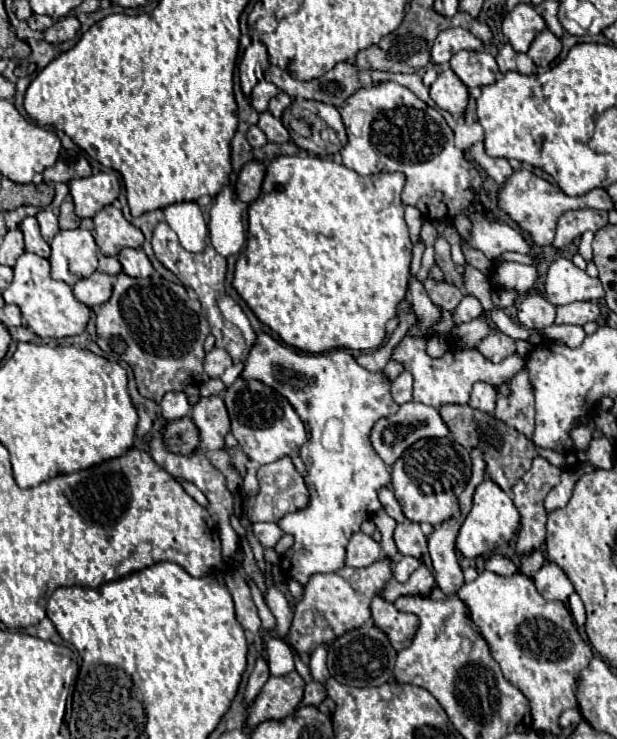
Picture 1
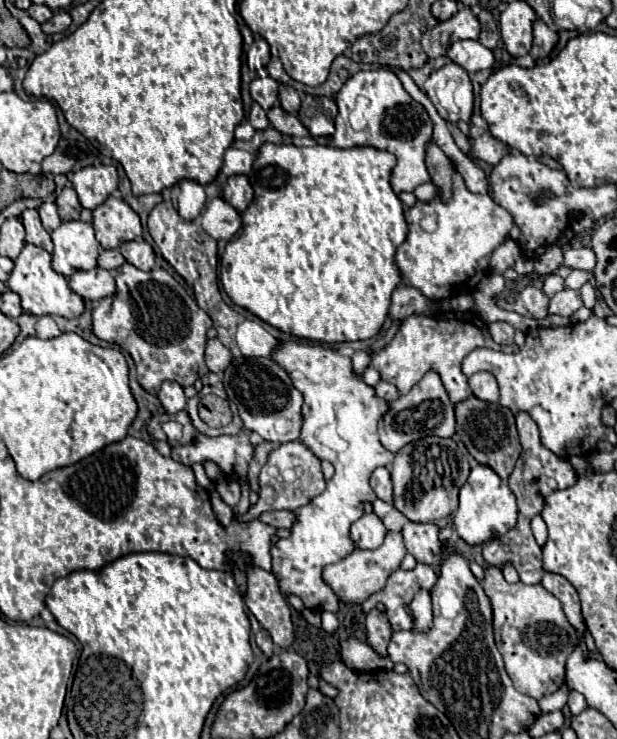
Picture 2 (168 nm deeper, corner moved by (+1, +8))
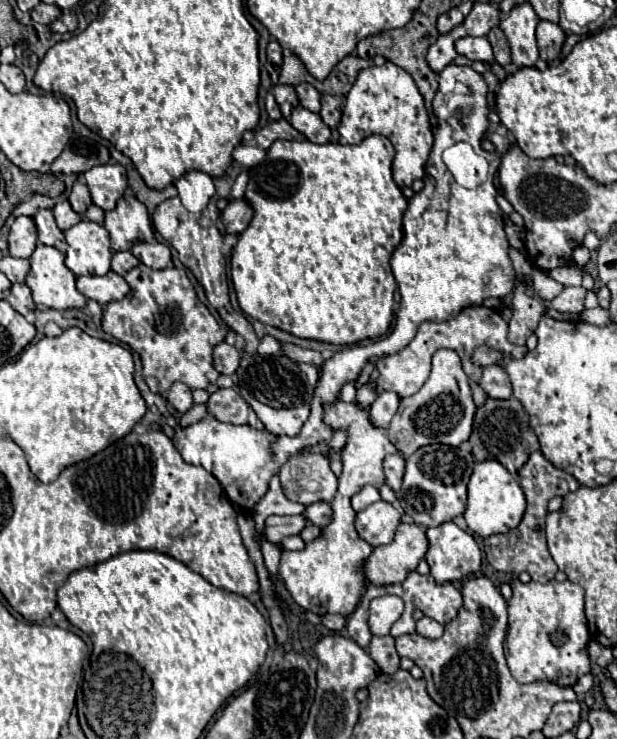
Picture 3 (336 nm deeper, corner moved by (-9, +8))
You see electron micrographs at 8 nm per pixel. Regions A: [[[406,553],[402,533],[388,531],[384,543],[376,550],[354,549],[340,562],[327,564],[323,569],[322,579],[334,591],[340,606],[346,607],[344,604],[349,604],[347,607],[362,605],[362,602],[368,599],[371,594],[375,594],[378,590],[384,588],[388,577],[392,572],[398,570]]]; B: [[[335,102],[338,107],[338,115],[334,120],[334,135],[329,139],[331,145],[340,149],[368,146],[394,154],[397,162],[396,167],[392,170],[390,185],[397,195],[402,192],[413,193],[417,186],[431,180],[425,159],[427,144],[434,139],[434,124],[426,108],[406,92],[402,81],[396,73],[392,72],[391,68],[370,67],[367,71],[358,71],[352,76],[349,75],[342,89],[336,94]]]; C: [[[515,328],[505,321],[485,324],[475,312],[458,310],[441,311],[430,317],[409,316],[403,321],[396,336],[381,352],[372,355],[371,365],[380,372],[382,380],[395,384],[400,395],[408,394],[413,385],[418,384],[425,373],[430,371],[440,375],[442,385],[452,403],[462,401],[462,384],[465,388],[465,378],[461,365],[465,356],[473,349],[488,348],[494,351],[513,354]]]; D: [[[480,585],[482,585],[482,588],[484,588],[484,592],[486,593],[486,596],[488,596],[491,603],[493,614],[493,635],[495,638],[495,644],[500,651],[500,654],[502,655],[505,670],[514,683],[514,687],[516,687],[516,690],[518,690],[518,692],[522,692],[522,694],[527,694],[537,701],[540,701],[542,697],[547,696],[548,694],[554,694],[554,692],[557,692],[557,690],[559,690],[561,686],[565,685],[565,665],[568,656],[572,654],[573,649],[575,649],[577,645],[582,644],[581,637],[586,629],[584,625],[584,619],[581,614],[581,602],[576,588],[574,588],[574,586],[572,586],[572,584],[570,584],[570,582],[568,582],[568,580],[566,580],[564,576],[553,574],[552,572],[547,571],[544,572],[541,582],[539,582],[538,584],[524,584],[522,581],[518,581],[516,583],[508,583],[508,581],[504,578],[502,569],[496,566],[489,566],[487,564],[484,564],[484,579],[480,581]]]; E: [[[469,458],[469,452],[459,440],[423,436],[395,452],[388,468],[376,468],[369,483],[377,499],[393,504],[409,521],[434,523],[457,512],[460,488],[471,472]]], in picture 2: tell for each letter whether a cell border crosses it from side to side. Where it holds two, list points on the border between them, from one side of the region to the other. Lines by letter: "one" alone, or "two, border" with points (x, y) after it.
A: one
B: one
C: two, border (487, 325), (490, 336), (498, 344), (513, 346)
D: two, border (538, 583), (561, 603), (563, 613), (580, 637)
E: two, border (388, 468), (392, 485), (393, 503)

